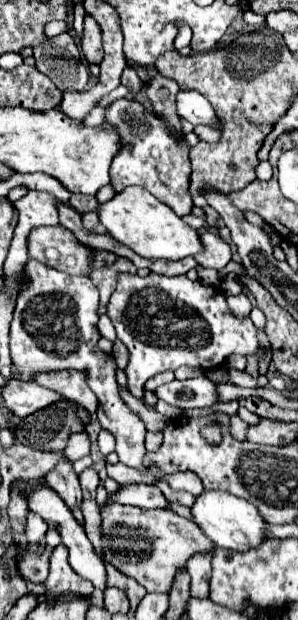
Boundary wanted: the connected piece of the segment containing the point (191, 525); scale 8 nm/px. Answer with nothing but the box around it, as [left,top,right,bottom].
[102,502,214,592]

